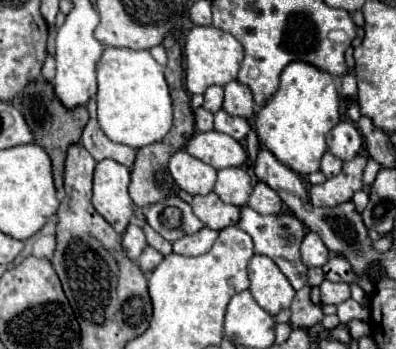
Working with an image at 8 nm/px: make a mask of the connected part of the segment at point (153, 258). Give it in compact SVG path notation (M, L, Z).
M146 246L144 252L142 252L142 256L138 258L138 266L142 268L142 272L152 272L152 270L162 262L162 258L164 258L164 256L162 256L158 250Z

